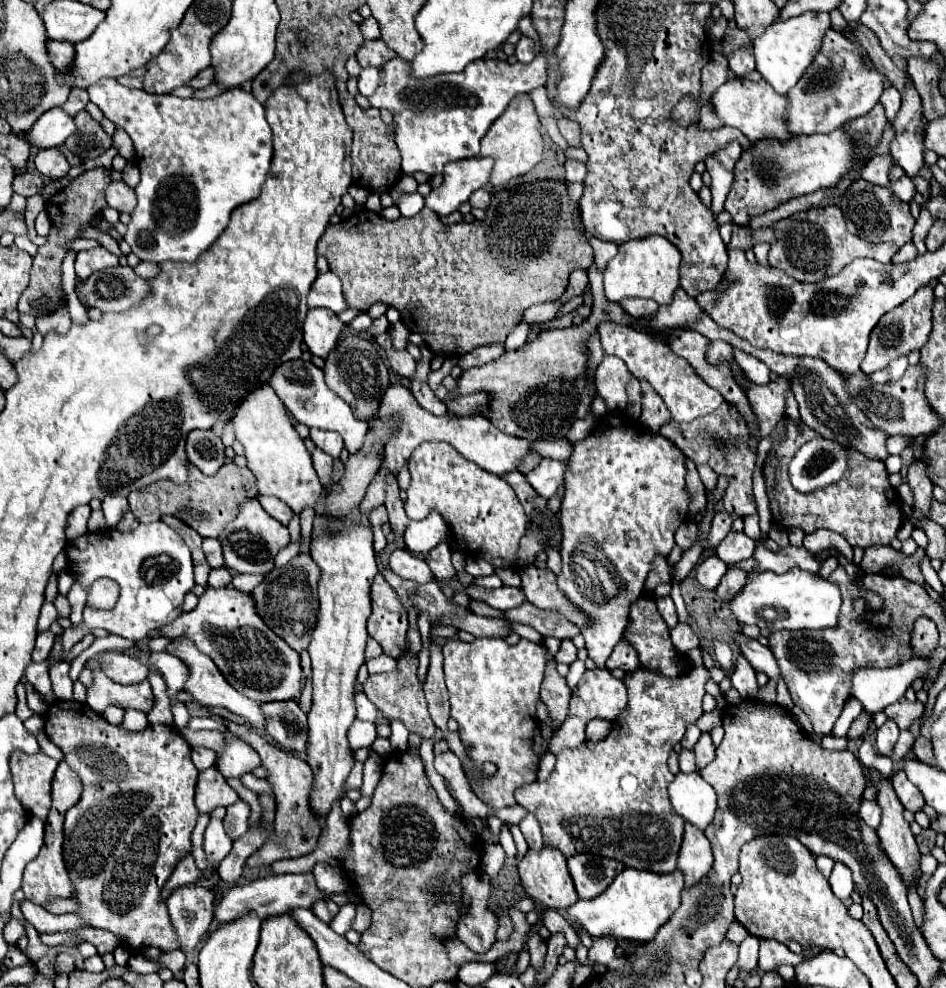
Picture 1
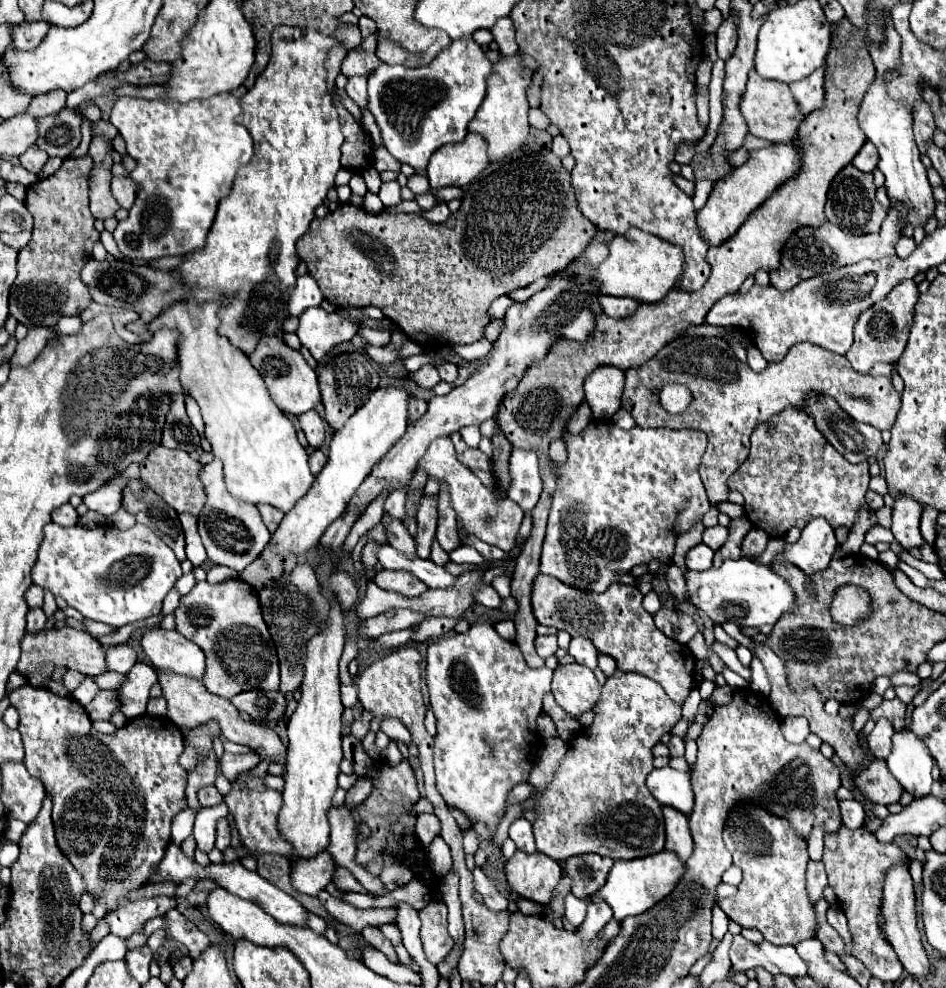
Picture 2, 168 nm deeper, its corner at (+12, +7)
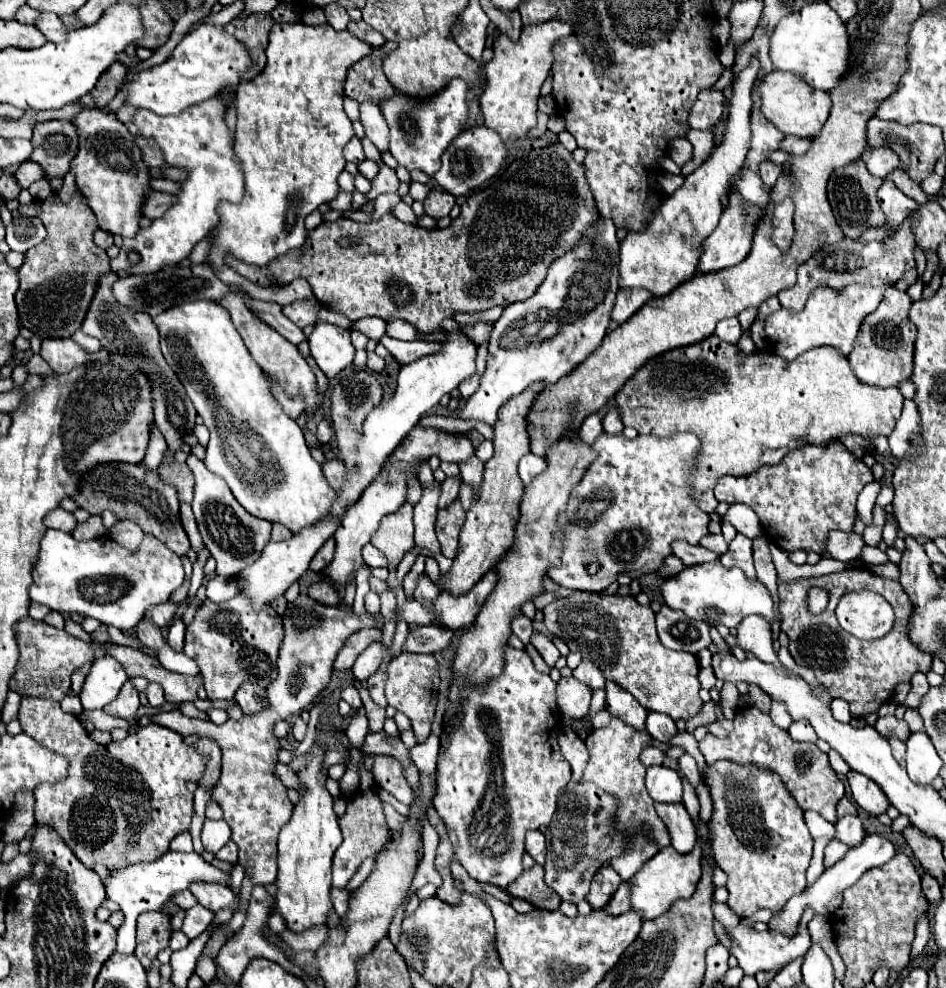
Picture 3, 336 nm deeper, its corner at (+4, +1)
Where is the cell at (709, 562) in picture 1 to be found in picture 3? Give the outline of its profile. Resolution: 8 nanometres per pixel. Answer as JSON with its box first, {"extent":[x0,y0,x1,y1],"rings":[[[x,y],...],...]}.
{"extent":[674,541,716,567],"rings":[[[674,541],[674,555],[688,567],[700,565],[700,563],[710,563],[716,559],[716,553],[700,547],[700,545],[686,545],[686,541]]]}

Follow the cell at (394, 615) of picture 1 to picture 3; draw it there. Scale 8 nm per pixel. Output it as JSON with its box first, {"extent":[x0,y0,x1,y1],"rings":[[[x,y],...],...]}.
{"extent":[308,581,340,605],"rings":[[[330,581],[312,583],[308,587],[308,593],[310,593],[310,597],[314,597],[314,601],[322,601],[322,605],[338,605],[340,603],[340,597]]]}

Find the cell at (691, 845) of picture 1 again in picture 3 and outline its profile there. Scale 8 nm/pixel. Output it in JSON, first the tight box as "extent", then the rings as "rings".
{"extent":[656,803,696,853],"rings":[[[656,803],[656,813],[670,833],[670,845],[678,853],[690,853],[696,845],[696,829],[682,803]]]}

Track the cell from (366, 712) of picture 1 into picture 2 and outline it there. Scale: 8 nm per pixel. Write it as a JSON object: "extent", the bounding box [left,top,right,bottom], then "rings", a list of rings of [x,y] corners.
{"extent":[342,685,358,707],"rings":[[[342,685],[342,703],[344,703],[344,707],[354,707],[358,703],[354,685]]]}

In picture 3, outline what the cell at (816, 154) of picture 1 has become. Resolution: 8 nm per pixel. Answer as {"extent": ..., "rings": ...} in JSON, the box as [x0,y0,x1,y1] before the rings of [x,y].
{"extent":[698,193,758,273],"rings":[[[738,193],[730,195],[730,205],[722,211],[718,227],[712,231],[712,235],[704,243],[704,253],[700,257],[698,271],[700,273],[716,273],[720,269],[728,269],[728,267],[742,263],[752,247],[752,235],[754,235],[756,221],[758,221],[758,209],[752,207],[750,213],[746,213],[742,209],[742,197]]]}

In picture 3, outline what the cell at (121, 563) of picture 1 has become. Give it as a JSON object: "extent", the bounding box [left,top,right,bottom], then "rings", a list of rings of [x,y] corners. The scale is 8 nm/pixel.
{"extent":[32,529,184,631],"rings":[[[46,529],[32,577],[32,601],[48,605],[60,613],[80,613],[120,631],[130,631],[150,605],[168,601],[172,591],[182,585],[184,569],[180,557],[154,535],[144,535],[140,551],[130,553],[110,537],[76,541],[70,533]]]}

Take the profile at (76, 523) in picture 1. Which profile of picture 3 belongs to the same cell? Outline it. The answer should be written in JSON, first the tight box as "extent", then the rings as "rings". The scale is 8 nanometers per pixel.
{"extent":[44,509,76,531],"rings":[[[52,509],[46,517],[44,517],[46,525],[50,529],[60,529],[60,531],[72,531],[76,527],[76,519],[72,513],[64,511],[64,509]]]}

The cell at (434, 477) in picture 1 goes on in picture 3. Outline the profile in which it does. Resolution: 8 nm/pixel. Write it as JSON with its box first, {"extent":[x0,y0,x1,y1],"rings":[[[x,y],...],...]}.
{"extent":[460,457,484,491],"rings":[[[470,457],[466,461],[460,463],[460,473],[462,473],[462,481],[470,483],[474,487],[474,491],[480,487],[482,481],[482,471],[484,471],[484,463],[478,457]]]}

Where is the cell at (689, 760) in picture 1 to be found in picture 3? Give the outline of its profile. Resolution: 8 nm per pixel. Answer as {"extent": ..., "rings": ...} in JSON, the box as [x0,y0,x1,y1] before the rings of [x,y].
{"extent":[638,747,664,767],"rings":[[[648,747],[648,749],[642,749],[642,757],[638,757],[638,759],[642,759],[646,767],[652,767],[652,765],[662,765],[662,757],[664,757],[664,753],[660,749]]]}

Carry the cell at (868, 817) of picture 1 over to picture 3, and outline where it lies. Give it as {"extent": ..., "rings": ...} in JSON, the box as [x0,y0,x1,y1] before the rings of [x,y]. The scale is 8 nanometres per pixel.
{"extent":[834,815,864,847],"rings":[[[846,815],[842,819],[838,819],[834,823],[836,827],[836,839],[842,841],[848,847],[856,847],[862,843],[864,839],[864,831],[862,831],[862,821],[858,815]]]}

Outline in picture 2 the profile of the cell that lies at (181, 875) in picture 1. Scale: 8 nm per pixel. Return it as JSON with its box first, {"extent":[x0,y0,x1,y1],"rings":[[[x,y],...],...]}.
{"extent":[104,897,178,939],"rings":[[[176,897],[136,899],[136,901],[128,901],[124,907],[118,907],[116,911],[106,913],[104,921],[110,927],[110,933],[126,939],[136,931],[140,931],[148,919],[164,915],[168,909],[174,909],[176,905],[178,905]]]}

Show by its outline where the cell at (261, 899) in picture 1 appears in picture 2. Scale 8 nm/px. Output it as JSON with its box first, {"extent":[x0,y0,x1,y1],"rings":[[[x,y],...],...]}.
{"extent":[290,853,336,895],"rings":[[[318,853],[310,859],[294,861],[290,867],[290,883],[298,893],[318,895],[330,881],[336,865],[332,863],[328,853]]]}

